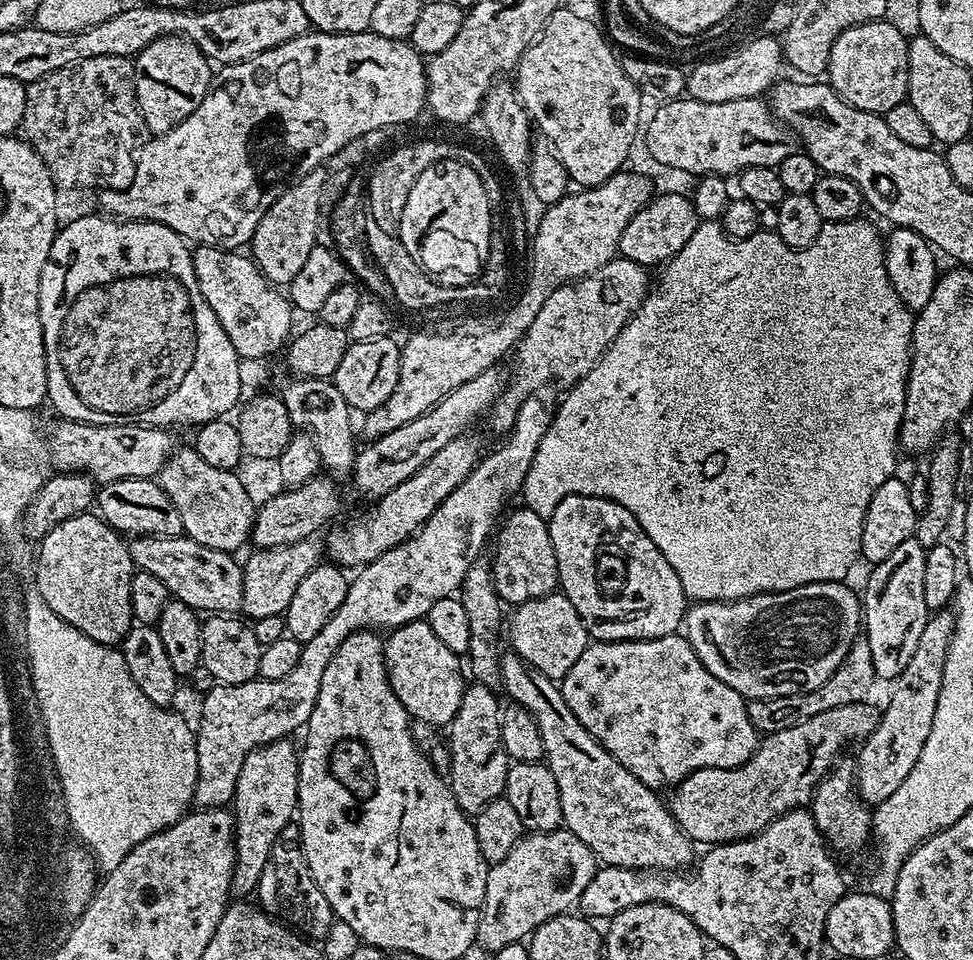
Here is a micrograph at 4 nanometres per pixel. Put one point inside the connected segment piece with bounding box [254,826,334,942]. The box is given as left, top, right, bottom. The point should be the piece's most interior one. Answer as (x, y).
(287, 893)

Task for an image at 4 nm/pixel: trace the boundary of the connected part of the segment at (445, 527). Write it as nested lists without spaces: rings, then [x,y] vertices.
[[[537,394],[525,398],[516,412],[511,432],[507,433],[505,440],[508,441],[497,452],[481,455],[471,474],[441,502],[434,514],[430,514],[419,532],[363,565],[351,577],[342,606],[334,610],[334,618],[330,618],[314,638],[303,641],[298,666],[294,666],[286,678],[211,685],[213,688],[200,704],[200,725],[197,723],[194,728],[198,778],[192,804],[197,809],[231,805],[238,770],[242,770],[242,762],[246,762],[250,753],[263,744],[291,737],[295,728],[303,729],[307,725],[318,702],[318,690],[322,690],[322,674],[326,674],[330,658],[334,658],[338,646],[342,646],[350,634],[380,628],[391,630],[423,620],[438,598],[459,593],[470,566],[481,559],[483,552],[480,551],[487,540],[489,543],[498,517],[505,511],[504,499],[508,492],[519,493],[523,489],[530,462],[550,426],[554,408],[542,397]]]

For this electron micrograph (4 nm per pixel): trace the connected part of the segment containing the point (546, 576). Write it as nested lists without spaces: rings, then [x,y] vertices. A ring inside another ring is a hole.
[[[520,506],[517,512],[510,512],[503,517],[495,533],[496,553],[490,556],[490,563],[496,593],[505,605],[515,606],[527,600],[549,596],[557,591],[560,579],[558,558],[554,558],[554,542],[550,542],[547,519],[534,514],[534,510],[527,506]]]

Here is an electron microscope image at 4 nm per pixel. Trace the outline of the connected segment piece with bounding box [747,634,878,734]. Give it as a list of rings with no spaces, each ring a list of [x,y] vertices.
[[[861,634],[856,637],[854,646],[846,654],[842,666],[818,686],[818,690],[810,690],[806,694],[794,694],[793,696],[775,696],[769,700],[747,701],[750,722],[755,726],[757,733],[767,734],[778,730],[790,730],[790,726],[798,726],[814,714],[822,714],[826,710],[834,710],[838,706],[850,706],[862,704],[869,699],[872,687],[877,687],[878,681],[874,670],[874,657],[870,654],[870,642],[867,636]]]

